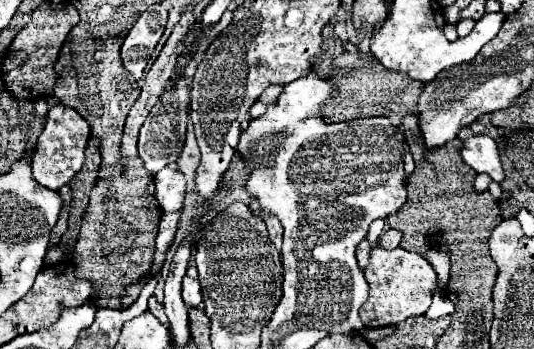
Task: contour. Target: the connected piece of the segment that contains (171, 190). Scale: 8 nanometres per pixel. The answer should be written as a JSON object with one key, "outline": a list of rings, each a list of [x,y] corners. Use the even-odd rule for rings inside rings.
{"outline":[[[166,166],[154,176],[155,197],[163,212],[177,212],[182,208],[186,193],[186,179],[178,170]]]}

